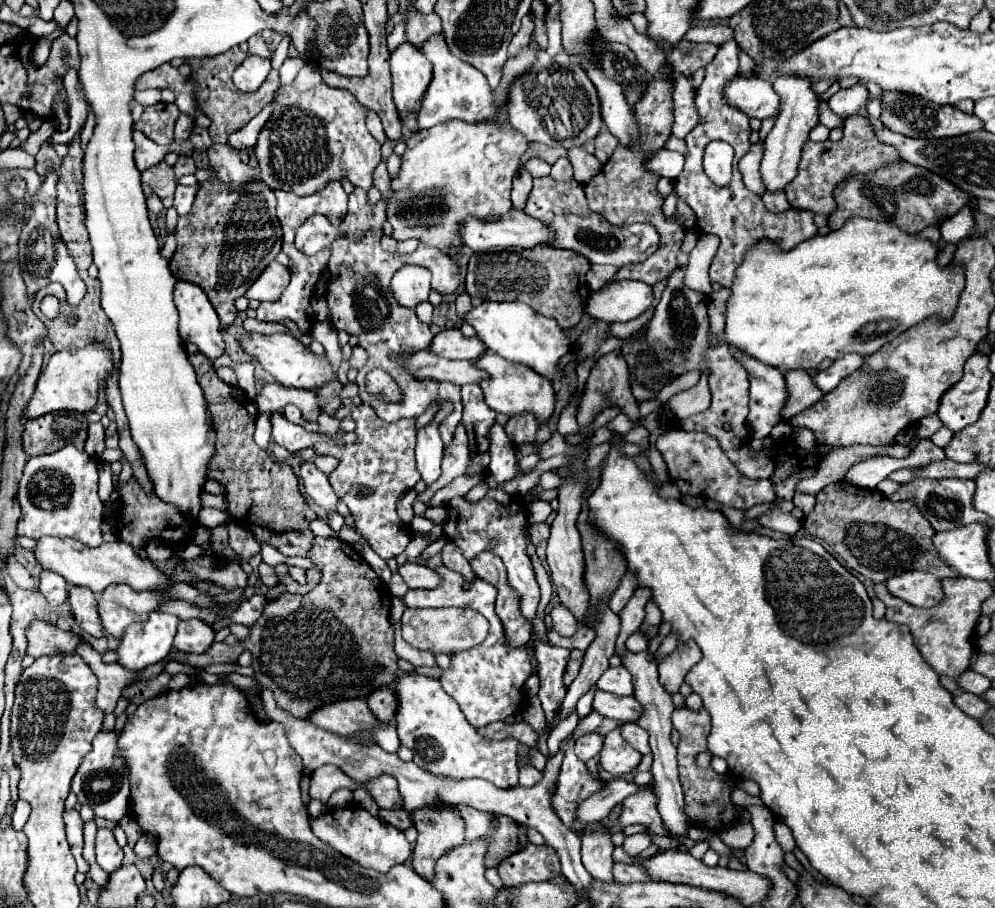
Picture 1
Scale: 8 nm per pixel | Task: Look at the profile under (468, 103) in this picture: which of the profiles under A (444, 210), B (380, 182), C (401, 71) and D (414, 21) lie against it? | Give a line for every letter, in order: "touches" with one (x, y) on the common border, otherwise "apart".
A: touches (467, 121)
B: apart
C: touches (426, 88)
D: touches (428, 39)

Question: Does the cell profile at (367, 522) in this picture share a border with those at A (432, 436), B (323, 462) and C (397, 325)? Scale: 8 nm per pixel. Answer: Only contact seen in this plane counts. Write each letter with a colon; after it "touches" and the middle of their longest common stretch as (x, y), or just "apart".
A: touches (415, 455)
B: touches (335, 458)
C: touches (382, 418)

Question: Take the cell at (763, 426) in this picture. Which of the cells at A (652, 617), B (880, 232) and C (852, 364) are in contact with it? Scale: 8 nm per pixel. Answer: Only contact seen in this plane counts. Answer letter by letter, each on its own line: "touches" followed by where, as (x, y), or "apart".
A: apart
B: touches (758, 359)
C: apart

